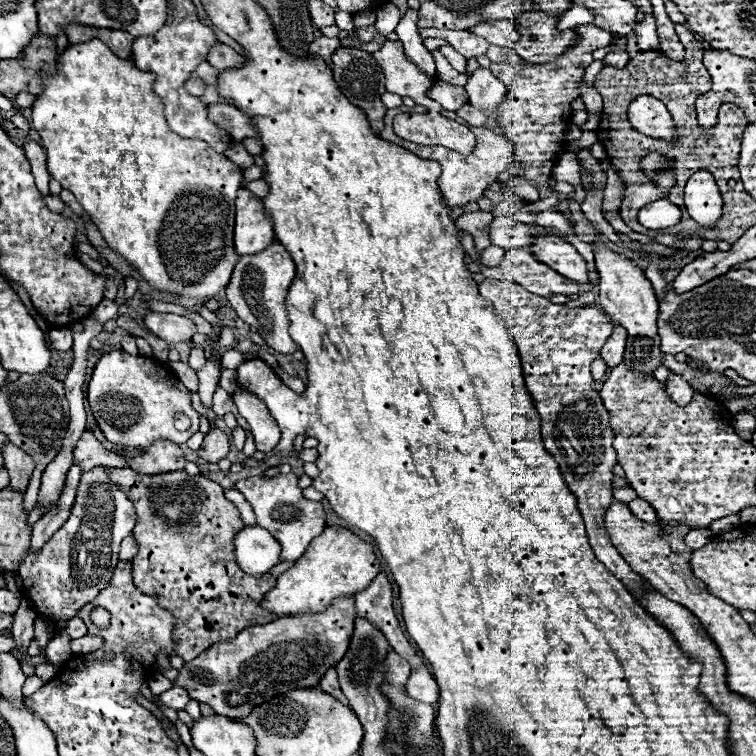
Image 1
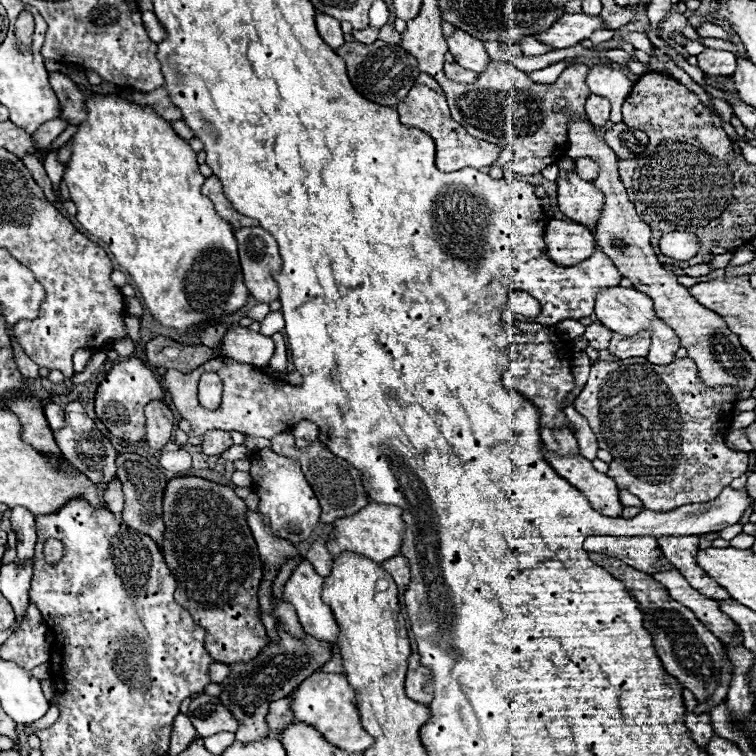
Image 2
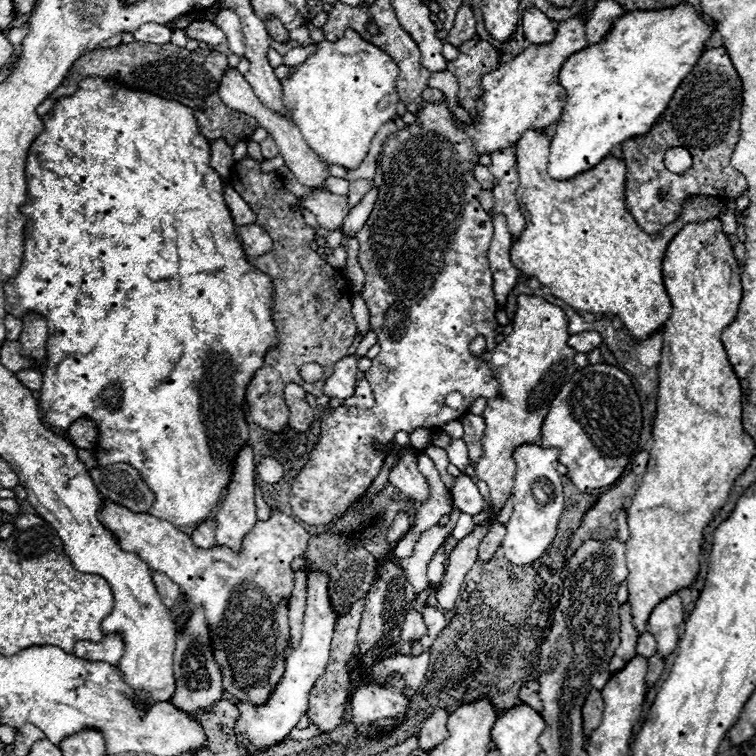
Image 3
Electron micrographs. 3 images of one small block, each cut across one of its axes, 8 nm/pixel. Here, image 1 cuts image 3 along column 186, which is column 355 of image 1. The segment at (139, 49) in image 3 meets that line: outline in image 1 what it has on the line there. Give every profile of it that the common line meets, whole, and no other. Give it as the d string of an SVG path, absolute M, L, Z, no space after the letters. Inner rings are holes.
M338 48L332 54L332 72L334 72L334 80L338 84L338 90L354 104L358 106L364 114L366 120L370 122L370 128L374 134L378 134L380 130L384 130L384 116L386 116L386 108L380 100L380 96L386 92L384 90L384 74L380 70L380 66L376 64L376 60L362 50L354 50L354 48Z

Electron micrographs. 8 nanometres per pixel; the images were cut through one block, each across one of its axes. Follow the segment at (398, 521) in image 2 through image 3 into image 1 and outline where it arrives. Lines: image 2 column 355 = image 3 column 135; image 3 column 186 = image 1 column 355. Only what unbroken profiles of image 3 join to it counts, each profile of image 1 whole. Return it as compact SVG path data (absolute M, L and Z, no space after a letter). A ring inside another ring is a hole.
M326 526L324 532L310 542L306 554L296 560L290 570L278 576L276 588L262 598L260 606L276 616L318 614L332 604L332 598L356 596L360 590L364 592L378 572L380 562L370 544L342 526Z

